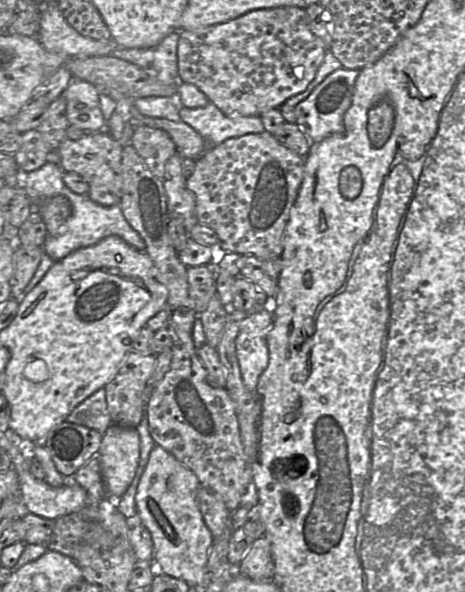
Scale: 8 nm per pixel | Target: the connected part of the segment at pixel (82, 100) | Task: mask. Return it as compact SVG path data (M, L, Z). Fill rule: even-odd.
M73 80L60 95L66 101L68 122L84 131L107 133L97 88L83 80Z

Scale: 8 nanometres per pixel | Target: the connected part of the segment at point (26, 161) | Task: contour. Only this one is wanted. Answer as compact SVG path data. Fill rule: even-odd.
M37 129L22 134L22 145L14 154L18 169L30 172L39 169L47 162L49 146Z

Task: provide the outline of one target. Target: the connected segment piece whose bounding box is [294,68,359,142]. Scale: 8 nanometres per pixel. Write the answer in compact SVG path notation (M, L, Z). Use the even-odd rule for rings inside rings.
M338 69L329 74L305 100L294 107L296 124L301 127L312 142L320 141L332 134L344 132L344 115L351 106L358 75L359 70Z

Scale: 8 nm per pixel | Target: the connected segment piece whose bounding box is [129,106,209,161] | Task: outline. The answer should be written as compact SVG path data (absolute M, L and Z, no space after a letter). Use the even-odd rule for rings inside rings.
M133 106L132 119L129 122L134 127L146 125L166 131L182 158L196 161L209 148L204 138L196 130L180 120L146 117Z

